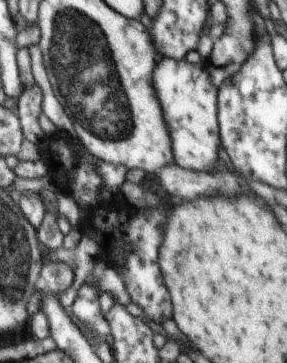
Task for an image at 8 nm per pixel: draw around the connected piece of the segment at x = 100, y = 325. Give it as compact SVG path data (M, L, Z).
M83 283L71 298L71 313L77 319L76 323L82 323L88 329L91 326L93 332L102 338L110 333L109 325L101 312L100 294L95 283Z

